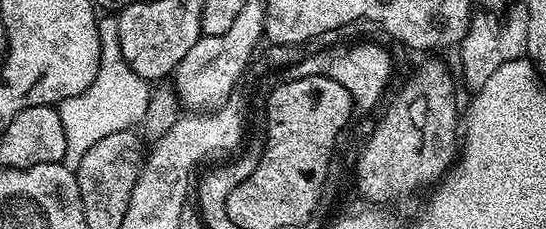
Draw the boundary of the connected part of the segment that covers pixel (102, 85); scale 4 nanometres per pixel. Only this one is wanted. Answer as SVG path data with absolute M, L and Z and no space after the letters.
M102 16L97 26L99 27L101 58L99 59L99 71L91 87L80 99L63 101L56 106L59 119L63 119L63 135L67 135L67 151L63 163L74 171L79 167L85 152L95 147L99 139L104 139L106 135L115 135L115 131L140 126L143 115L147 115L151 92L150 82L135 75L127 59L123 59L123 47L119 47L119 23L116 16Z

